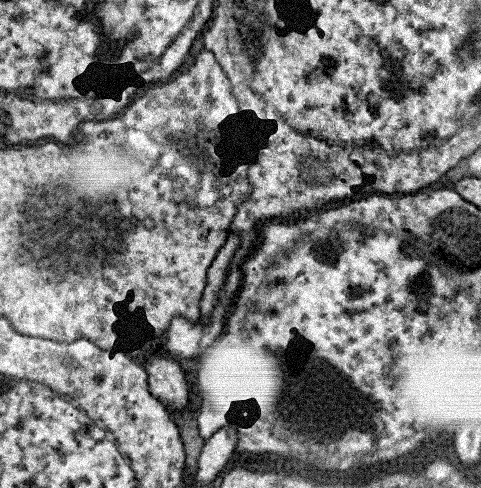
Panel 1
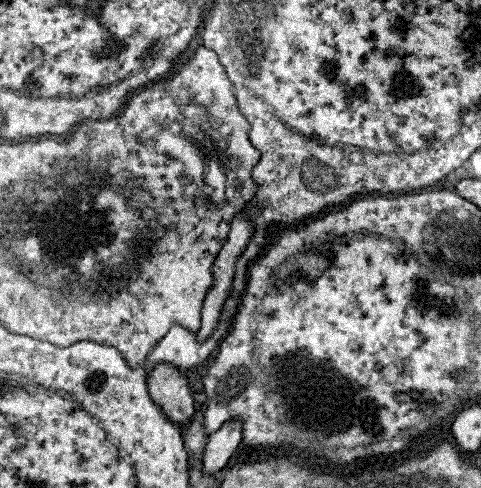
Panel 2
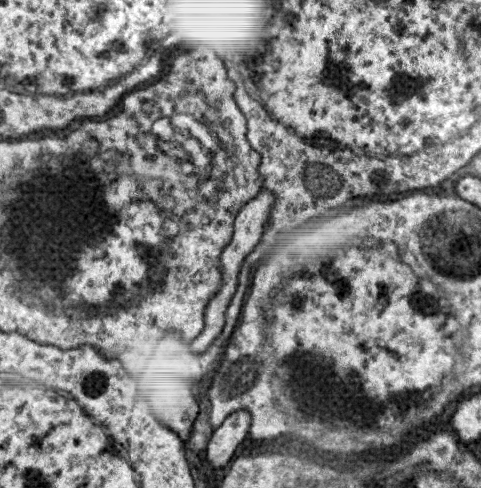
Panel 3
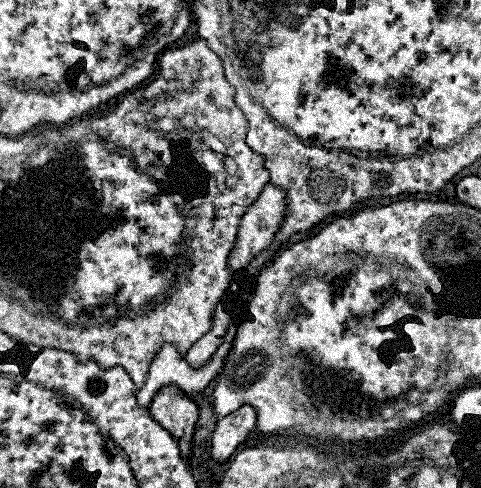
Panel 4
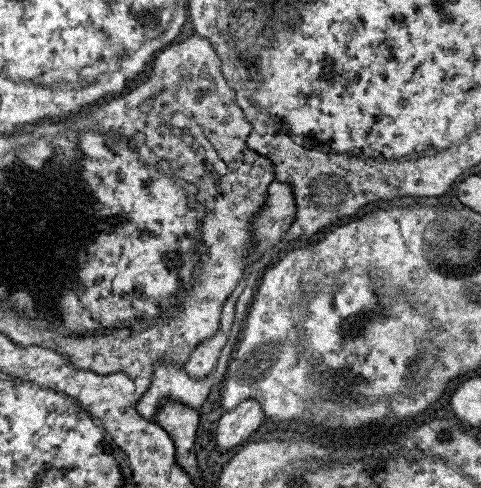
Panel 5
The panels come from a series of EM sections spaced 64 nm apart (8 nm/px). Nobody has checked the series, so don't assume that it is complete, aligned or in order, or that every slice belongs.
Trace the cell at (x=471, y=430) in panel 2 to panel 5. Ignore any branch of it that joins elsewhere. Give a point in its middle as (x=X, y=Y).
(x=473, y=401)

